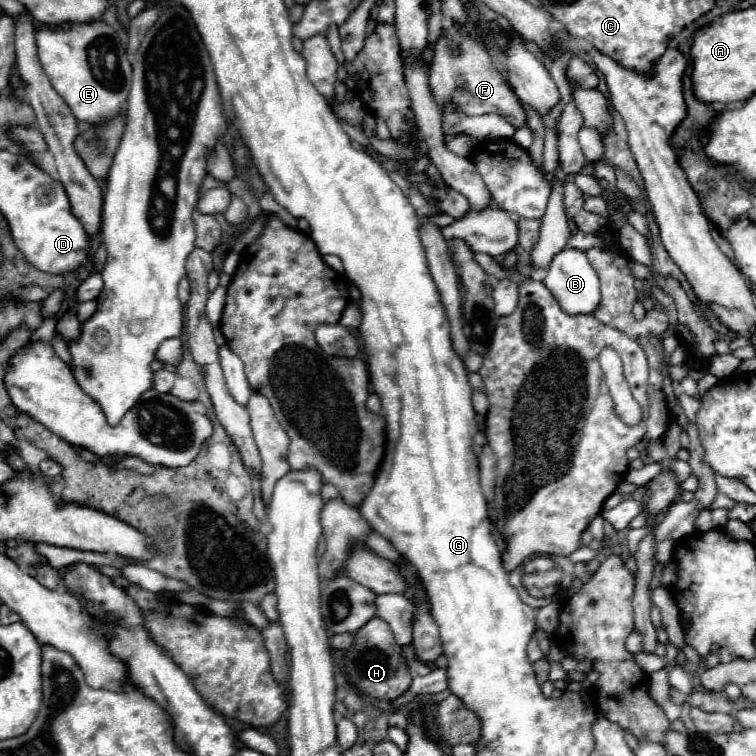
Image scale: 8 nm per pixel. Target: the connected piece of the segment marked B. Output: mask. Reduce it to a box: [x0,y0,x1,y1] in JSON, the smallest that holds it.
[545,249,601,315]

